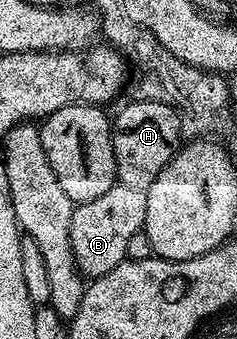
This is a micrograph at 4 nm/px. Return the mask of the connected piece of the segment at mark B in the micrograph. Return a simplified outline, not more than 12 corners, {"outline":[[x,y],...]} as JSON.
{"outline":[[116,183],[75,204],[83,278],[108,275],[143,232],[143,190]]}

